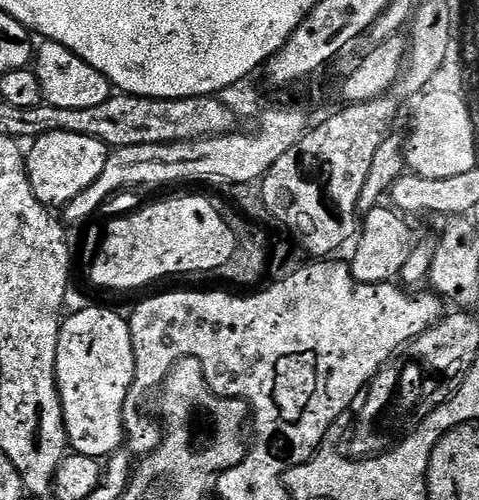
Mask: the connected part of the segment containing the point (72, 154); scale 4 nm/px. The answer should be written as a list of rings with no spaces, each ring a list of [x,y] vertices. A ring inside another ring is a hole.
[[[55,131],[41,135],[30,143],[31,151],[27,154],[27,182],[31,190],[33,199],[38,205],[44,208],[50,206],[66,207],[68,202],[72,202],[89,184],[93,184],[103,174],[103,169],[109,157],[108,147],[86,136],[77,136],[73,133]]]

